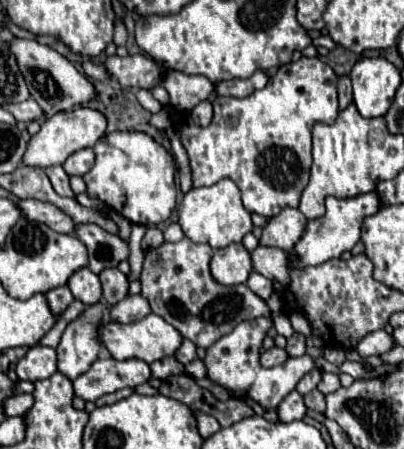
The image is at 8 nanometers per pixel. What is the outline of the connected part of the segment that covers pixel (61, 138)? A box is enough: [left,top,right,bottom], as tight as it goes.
[22,108,106,168]

